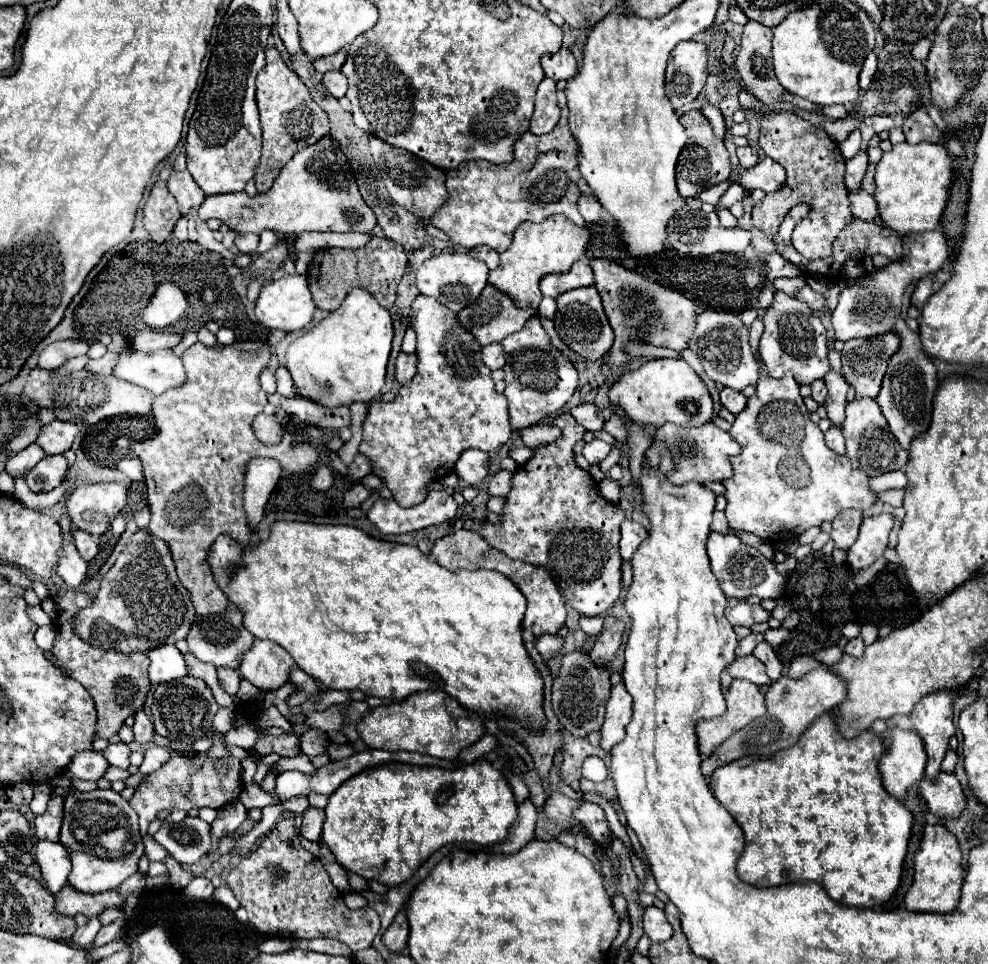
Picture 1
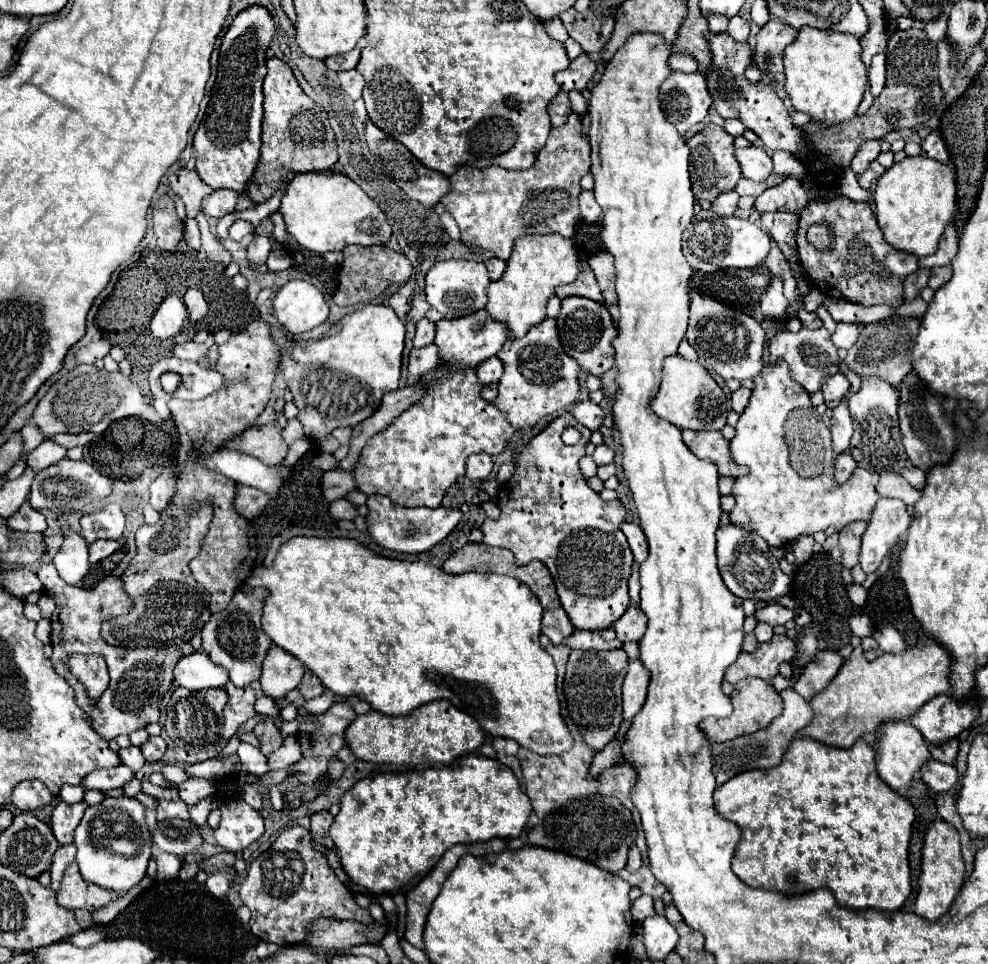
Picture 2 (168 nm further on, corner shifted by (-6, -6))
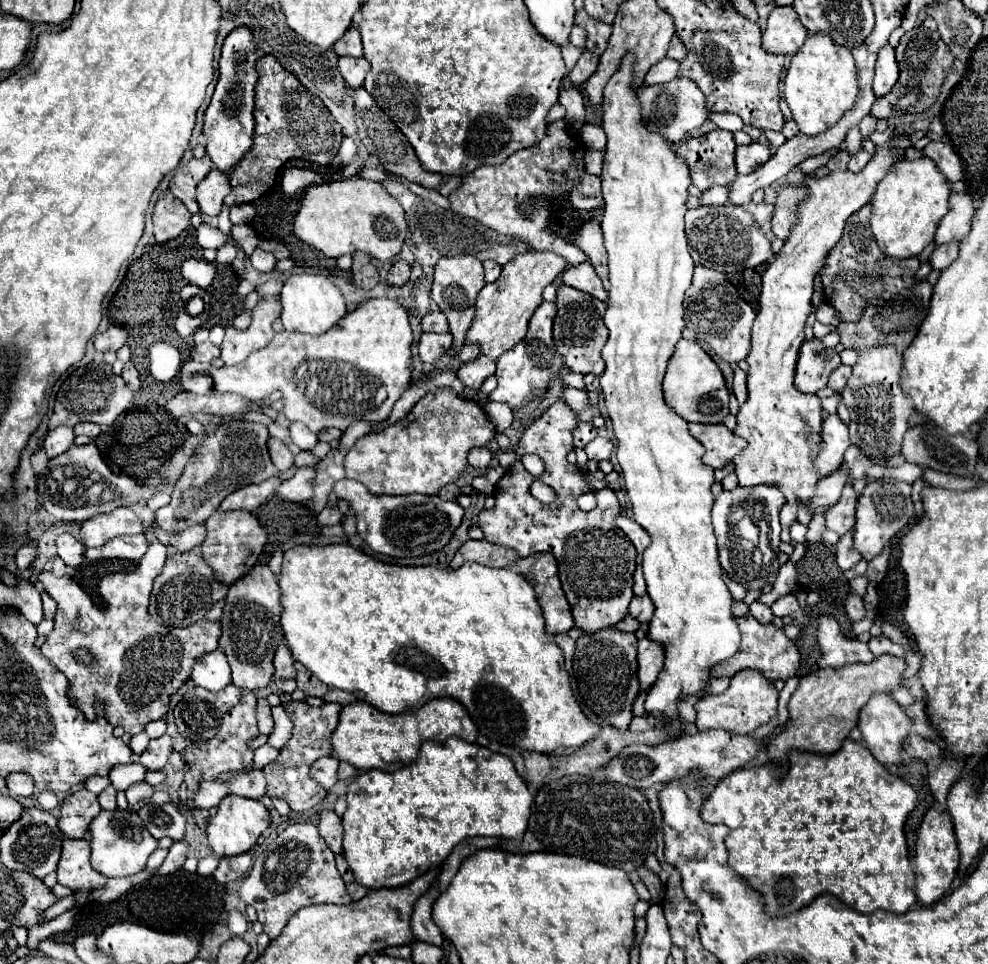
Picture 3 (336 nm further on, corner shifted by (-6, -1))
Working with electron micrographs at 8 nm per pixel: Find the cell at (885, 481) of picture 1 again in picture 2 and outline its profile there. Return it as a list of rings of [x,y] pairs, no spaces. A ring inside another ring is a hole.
[[[904,468],[902,470],[902,476],[918,490],[922,490],[926,486],[926,472],[920,470],[920,468]]]

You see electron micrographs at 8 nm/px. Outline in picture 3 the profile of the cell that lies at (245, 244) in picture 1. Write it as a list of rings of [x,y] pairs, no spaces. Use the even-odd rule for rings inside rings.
[[[256,247],[256,249],[254,249],[254,253],[250,255],[250,263],[252,263],[252,267],[254,267],[254,269],[268,273],[268,271],[274,271],[276,259],[274,259],[274,255],[272,255],[272,253],[268,253],[268,251],[264,251],[264,249]]]

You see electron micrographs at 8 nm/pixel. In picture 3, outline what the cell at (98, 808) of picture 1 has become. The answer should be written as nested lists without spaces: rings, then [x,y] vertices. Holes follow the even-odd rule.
[[[114,809],[114,811],[100,811],[98,817],[92,819],[90,827],[90,865],[94,871],[102,873],[104,877],[128,877],[136,875],[144,869],[148,857],[158,847],[158,841],[148,833],[140,817],[130,809]]]

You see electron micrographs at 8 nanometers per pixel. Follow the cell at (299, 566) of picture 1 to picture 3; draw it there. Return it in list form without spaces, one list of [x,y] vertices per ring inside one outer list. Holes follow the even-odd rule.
[[[332,543],[332,545],[296,545],[284,553],[282,561],[282,573],[278,577],[282,597],[282,615],[280,615],[280,627],[284,633],[284,639],[294,655],[296,661],[300,661],[306,669],[310,669],[320,681],[324,681],[328,687],[336,687],[342,691],[362,691],[368,697],[368,703],[384,713],[406,713],[422,707],[426,701],[436,697],[452,697],[460,701],[468,713],[472,715],[472,721],[476,723],[478,731],[486,735],[492,741],[504,743],[504,745],[516,745],[526,751],[538,751],[538,753],[552,753],[560,747],[580,747],[588,743],[600,727],[588,721],[582,715],[580,705],[576,703],[572,689],[570,689],[570,677],[564,669],[564,655],[556,643],[552,643],[544,629],[544,615],[542,607],[536,599],[536,591],[532,585],[518,573],[510,569],[492,569],[478,563],[464,563],[460,569],[438,569],[432,565],[426,567],[400,567],[400,565],[388,565],[382,561],[376,561],[374,557],[354,549],[348,543]]]

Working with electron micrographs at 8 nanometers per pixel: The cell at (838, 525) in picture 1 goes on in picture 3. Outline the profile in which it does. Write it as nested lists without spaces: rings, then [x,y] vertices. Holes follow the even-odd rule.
[[[848,531],[846,535],[840,537],[840,541],[836,545],[836,563],[842,571],[852,569],[862,559],[860,553],[856,553],[856,549],[852,545],[852,535],[854,535],[854,531]]]

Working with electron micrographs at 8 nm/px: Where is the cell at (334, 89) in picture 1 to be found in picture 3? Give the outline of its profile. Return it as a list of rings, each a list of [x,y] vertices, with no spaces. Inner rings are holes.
[[[340,57],[338,61],[338,69],[340,69],[340,75],[344,77],[346,85],[350,89],[358,89],[366,77],[366,73],[370,71],[370,65],[364,57],[360,59],[352,59],[352,57]]]

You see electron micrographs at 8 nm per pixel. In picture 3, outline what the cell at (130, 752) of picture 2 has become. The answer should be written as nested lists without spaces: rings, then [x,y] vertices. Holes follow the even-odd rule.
[[[138,733],[138,735],[134,735],[134,737],[130,739],[130,749],[132,749],[132,753],[134,753],[134,755],[140,755],[140,753],[146,749],[148,741],[150,741],[150,737],[148,737],[146,733]]]

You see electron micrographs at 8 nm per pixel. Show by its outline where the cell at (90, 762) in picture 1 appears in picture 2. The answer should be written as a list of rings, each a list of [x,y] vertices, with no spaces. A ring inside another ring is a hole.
[[[120,764],[120,766],[114,766],[114,768],[100,768],[100,770],[94,770],[90,776],[84,778],[84,786],[88,790],[96,788],[96,790],[112,790],[112,788],[122,788],[126,782],[130,782],[134,778],[134,770]]]

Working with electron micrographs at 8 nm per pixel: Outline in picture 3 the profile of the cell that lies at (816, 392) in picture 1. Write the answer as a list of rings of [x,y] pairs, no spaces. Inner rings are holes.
[[[840,365],[838,369],[834,369],[834,371],[830,373],[830,377],[828,377],[828,387],[834,389],[836,393],[842,393],[842,389],[846,387],[850,375],[852,375],[852,367]]]

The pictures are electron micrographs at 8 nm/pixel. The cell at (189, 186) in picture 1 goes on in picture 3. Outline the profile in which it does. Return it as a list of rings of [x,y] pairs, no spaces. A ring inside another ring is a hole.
[[[208,157],[202,159],[190,159],[184,167],[180,167],[174,177],[170,179],[170,191],[176,195],[190,213],[198,213],[198,201],[196,201],[196,185],[210,173],[212,163]]]

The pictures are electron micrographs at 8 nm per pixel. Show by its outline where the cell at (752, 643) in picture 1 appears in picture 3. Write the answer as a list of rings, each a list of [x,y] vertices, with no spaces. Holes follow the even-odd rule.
[[[756,601],[750,605],[750,615],[752,615],[756,621],[760,621],[762,625],[770,625],[772,619],[774,619],[770,607],[766,607],[766,605],[762,605],[762,603],[756,603]]]

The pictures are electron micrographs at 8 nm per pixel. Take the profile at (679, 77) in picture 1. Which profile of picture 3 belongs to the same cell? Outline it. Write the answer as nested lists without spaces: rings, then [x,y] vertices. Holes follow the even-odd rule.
[[[676,77],[670,83],[666,83],[664,87],[654,87],[654,85],[642,87],[638,91],[638,97],[642,103],[644,125],[654,133],[664,135],[672,143],[682,141],[688,135],[688,131],[698,129],[710,115],[710,111],[706,107],[706,95],[700,93],[696,83],[686,77]]]

